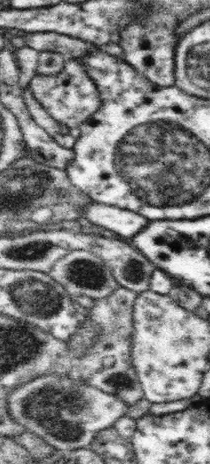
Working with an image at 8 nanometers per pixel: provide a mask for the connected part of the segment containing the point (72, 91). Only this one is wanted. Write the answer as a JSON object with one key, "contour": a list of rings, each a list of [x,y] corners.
{"contour":[[[66,58],[66,66],[54,76],[35,75],[28,88],[40,105],[60,125],[71,128],[79,128],[94,113],[101,110],[102,100],[95,81],[89,76],[87,68],[78,59]]]}

